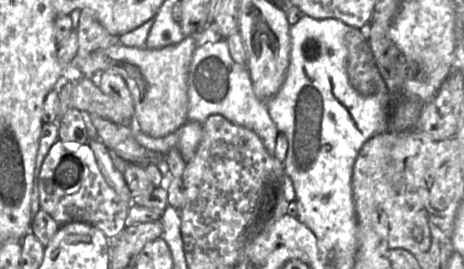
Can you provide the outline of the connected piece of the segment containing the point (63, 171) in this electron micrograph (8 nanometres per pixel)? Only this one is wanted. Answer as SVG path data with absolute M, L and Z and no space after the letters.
M57 140L45 156L38 180L40 209L47 212L60 226L69 222L85 222L100 229L110 240L116 238L128 222L129 203L121 199L106 182L89 144L71 145Z

